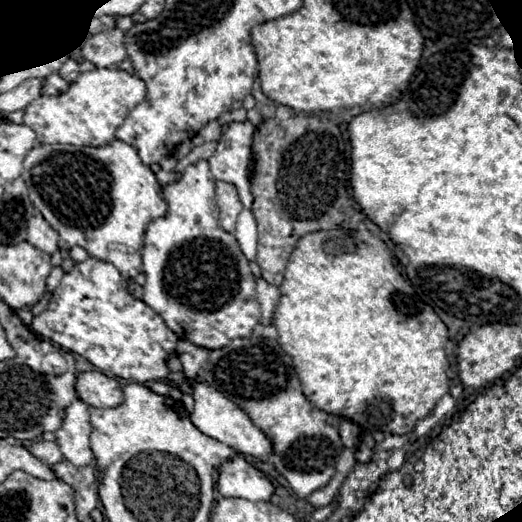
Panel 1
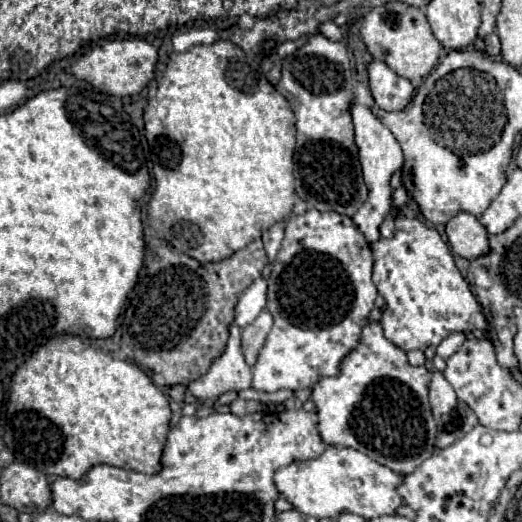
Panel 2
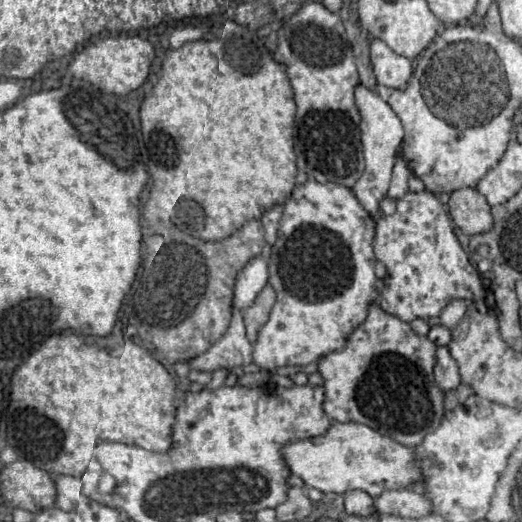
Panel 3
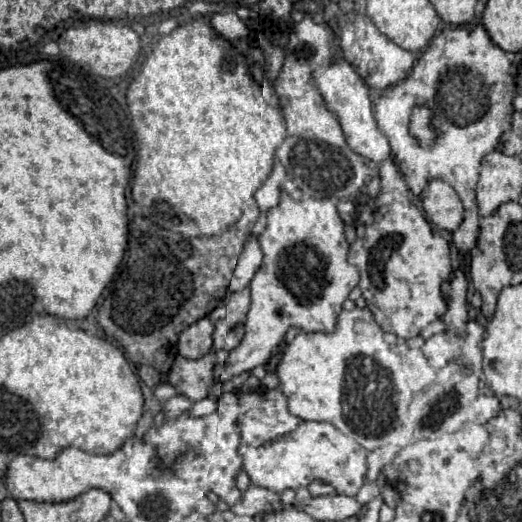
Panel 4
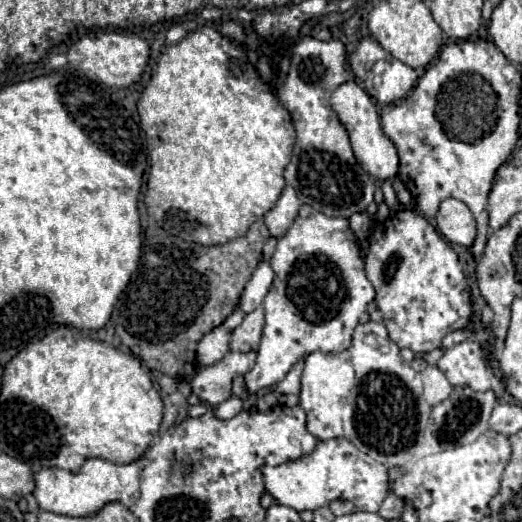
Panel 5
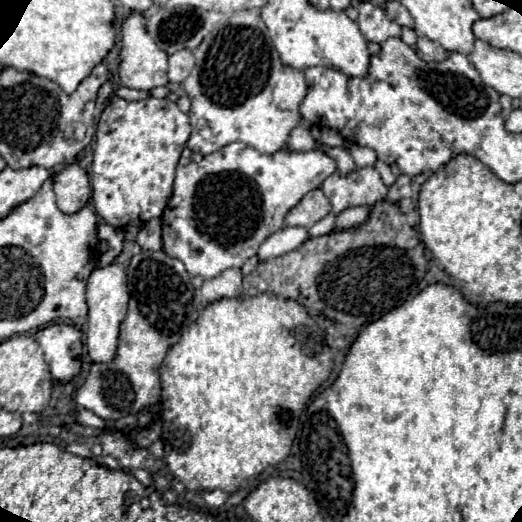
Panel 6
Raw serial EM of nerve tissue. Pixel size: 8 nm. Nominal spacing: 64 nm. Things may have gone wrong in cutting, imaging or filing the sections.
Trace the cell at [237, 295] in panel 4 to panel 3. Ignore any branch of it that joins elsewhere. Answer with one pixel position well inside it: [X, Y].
[255, 317]

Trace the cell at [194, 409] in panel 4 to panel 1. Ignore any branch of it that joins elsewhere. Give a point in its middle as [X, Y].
[211, 131]

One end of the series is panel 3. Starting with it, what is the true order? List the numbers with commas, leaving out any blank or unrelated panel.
3, 2, 1, 6, 5, 4

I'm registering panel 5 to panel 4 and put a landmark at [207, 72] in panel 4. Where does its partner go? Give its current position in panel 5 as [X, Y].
[215, 76]

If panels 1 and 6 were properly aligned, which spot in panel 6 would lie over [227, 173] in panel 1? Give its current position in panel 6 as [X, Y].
[335, 193]

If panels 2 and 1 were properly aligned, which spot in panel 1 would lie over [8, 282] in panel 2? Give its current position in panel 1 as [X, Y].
[471, 113]

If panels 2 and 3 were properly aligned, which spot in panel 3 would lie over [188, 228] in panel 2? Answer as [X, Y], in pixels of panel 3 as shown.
[188, 202]

